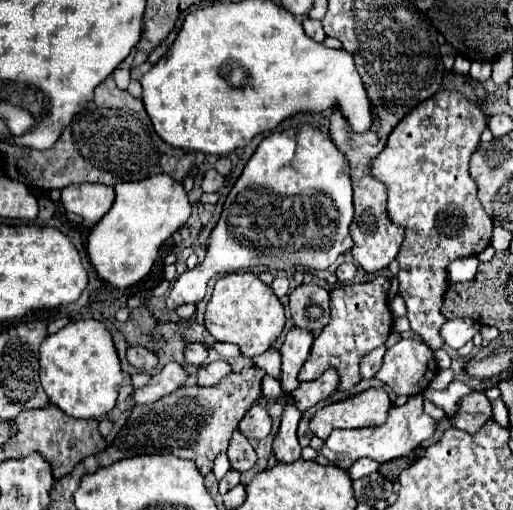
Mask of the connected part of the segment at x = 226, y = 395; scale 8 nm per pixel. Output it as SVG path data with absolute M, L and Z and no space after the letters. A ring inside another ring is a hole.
M252 366L242 372L230 372L214 386L182 386L178 392L172 392L154 404L134 406L114 442L98 454L100 464L110 466L118 460L140 454L174 454L178 458L192 460L202 476L210 474L214 458L226 452L244 412L254 404L260 404L262 376L264 372Z

